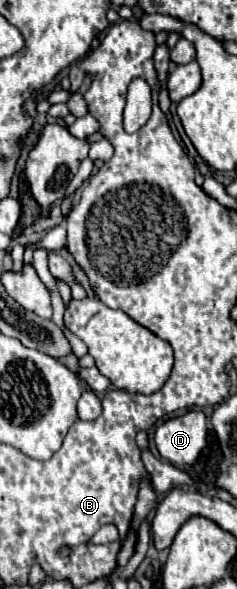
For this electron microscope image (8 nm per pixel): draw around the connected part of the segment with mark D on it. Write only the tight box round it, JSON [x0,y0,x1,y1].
[155,412,207,466]

